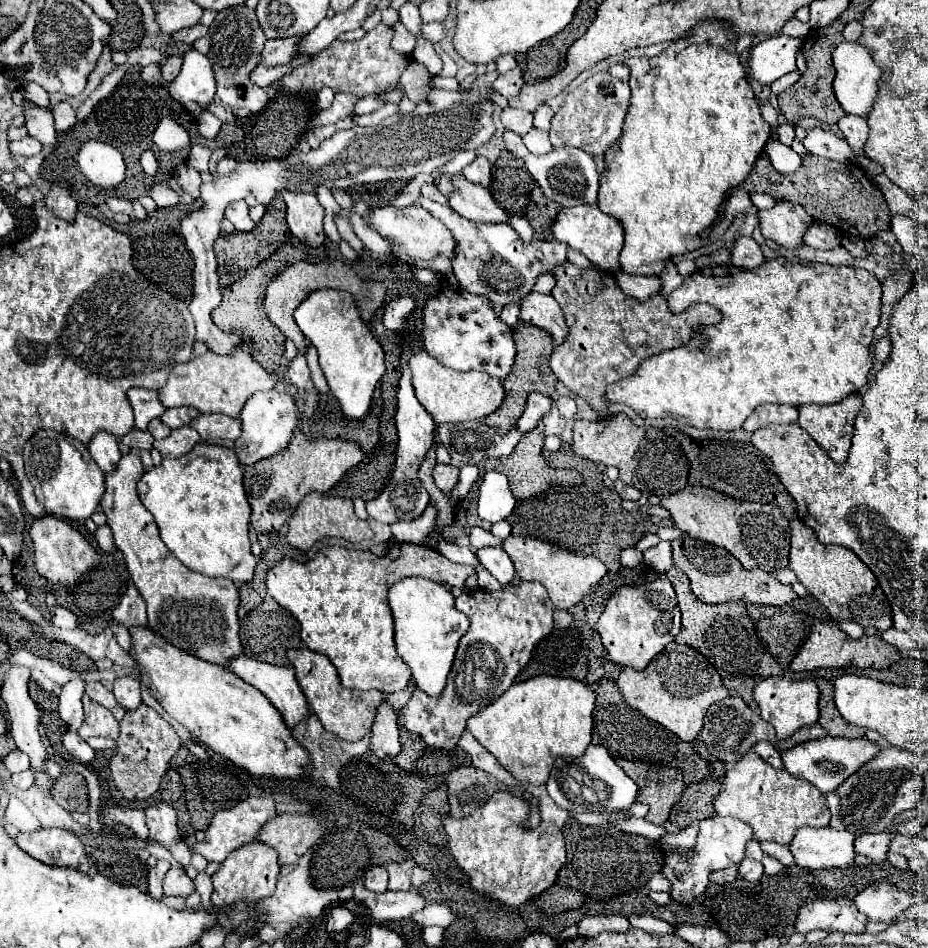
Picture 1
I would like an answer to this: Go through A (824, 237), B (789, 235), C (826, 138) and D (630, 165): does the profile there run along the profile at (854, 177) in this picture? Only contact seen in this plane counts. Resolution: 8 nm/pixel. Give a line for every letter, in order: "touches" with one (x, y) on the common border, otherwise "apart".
A: touches (830, 225)
B: touches (800, 205)
C: touches (829, 159)
D: touches (749, 171)

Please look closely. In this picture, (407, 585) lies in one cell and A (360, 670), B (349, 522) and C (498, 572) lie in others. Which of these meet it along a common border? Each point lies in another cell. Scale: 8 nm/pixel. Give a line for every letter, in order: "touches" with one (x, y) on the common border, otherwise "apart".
A: touches (393, 619)
B: apart
C: apart

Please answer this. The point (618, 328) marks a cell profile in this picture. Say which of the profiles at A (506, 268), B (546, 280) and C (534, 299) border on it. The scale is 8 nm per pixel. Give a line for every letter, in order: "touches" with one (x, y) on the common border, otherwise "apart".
A: touches (559, 265)
B: touches (554, 282)
C: touches (563, 318)

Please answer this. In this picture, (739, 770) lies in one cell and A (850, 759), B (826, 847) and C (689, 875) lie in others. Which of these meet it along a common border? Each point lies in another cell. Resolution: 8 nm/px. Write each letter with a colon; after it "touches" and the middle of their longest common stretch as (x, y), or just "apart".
A: touches (805, 780)
B: touches (807, 826)
C: touches (739, 820)

